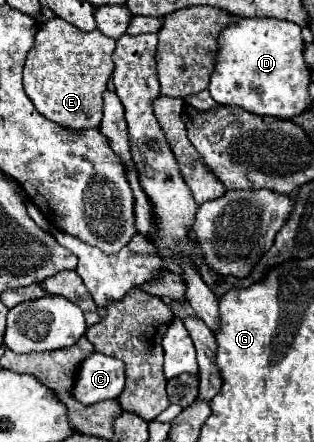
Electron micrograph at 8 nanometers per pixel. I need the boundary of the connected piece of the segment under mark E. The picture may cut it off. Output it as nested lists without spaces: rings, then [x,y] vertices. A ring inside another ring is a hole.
[[[52,18],[40,26],[34,46],[28,52],[24,92],[42,116],[64,128],[98,128],[102,120],[102,94],[114,70],[114,48],[116,42],[98,30],[84,32],[62,18]]]

